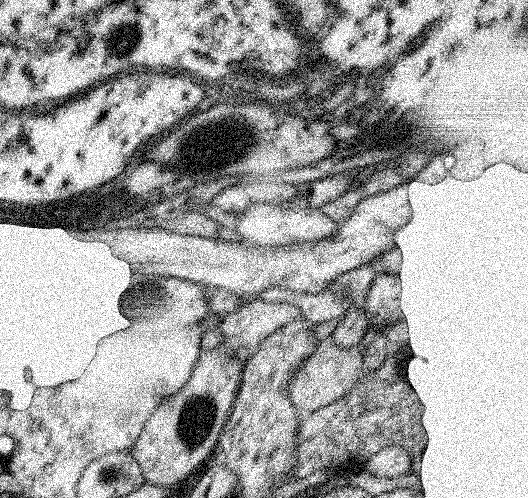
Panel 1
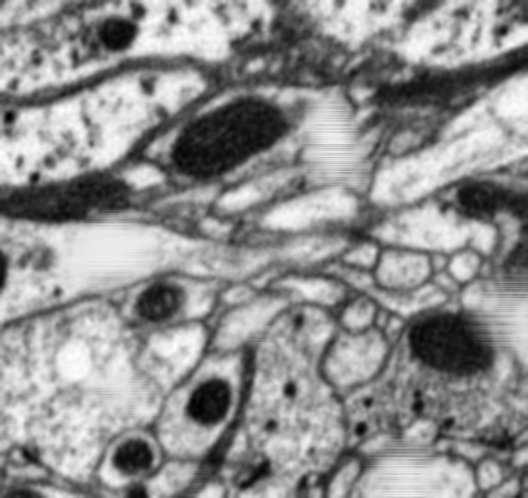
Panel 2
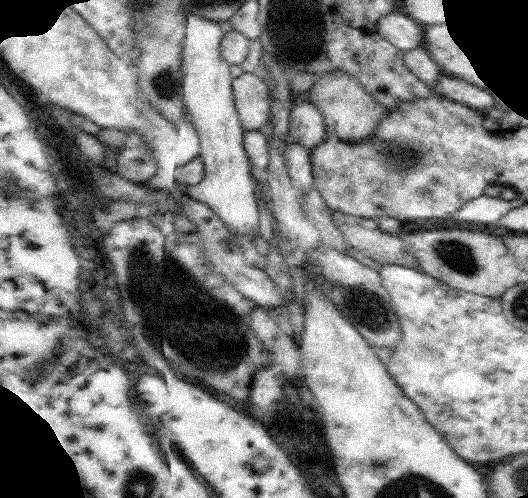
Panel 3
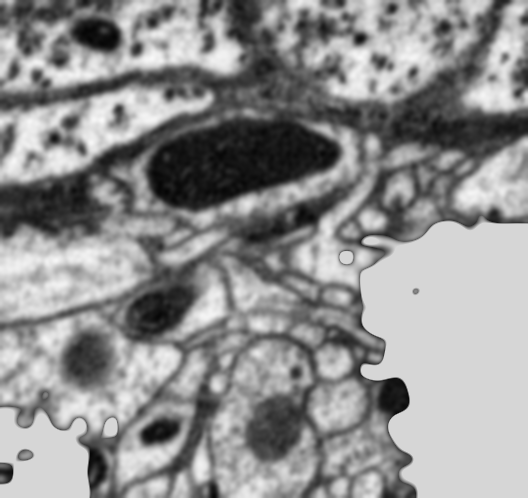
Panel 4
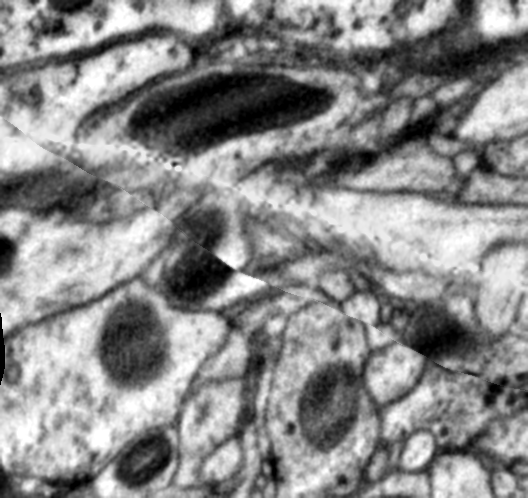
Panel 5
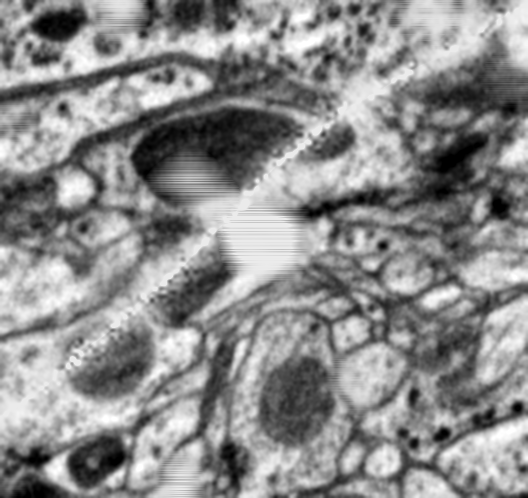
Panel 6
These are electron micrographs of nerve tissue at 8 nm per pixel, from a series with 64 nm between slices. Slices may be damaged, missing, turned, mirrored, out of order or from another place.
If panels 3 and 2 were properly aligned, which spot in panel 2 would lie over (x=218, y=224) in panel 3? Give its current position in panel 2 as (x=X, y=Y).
(x=304, y=190)

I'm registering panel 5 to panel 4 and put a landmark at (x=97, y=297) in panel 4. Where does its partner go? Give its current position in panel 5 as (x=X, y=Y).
(x=133, y=272)

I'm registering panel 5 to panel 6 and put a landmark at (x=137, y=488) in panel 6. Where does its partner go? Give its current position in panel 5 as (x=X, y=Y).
(x=184, y=485)

